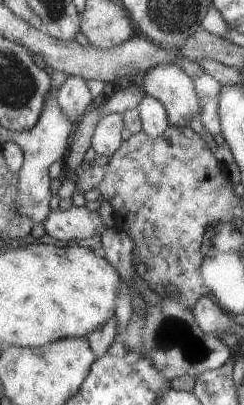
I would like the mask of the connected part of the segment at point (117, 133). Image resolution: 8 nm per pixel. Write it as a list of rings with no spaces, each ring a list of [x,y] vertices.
[[[112,113],[102,117],[92,137],[92,149],[96,156],[112,156],[122,146],[122,131],[125,129],[123,115]]]

